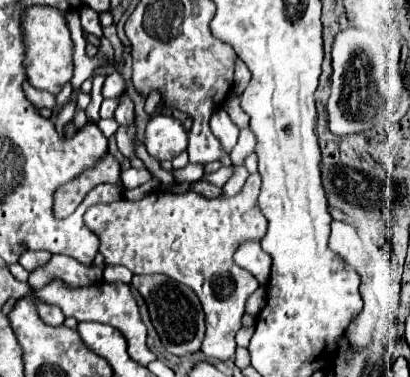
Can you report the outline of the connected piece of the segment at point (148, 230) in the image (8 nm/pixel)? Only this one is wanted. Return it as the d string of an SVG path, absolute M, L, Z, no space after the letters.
M251 174L245 182L245 186L241 188L239 194L227 198L227 196L219 196L219 198L205 198L201 194L197 194L195 190L189 190L187 194L167 194L167 192L153 192L149 196L145 196L143 200L131 202L131 200L117 200L113 204L97 204L91 206L85 212L85 226L97 234L97 238L101 240L101 248L99 252L105 258L105 266L127 266L133 274L167 274L169 278L189 286L205 312L205 338L201 344L201 352L207 358L217 358L217 360L229 360L235 354L235 332L241 328L241 316L245 312L245 302L249 298L249 294L253 294L259 284L255 280L255 276L251 272L247 272L245 268L237 266L233 262L233 254L235 250L247 240L245 236L265 236L267 232L267 220L263 218L263 214L257 208L257 196L259 196L259 188L261 188L261 178L259 174Z

